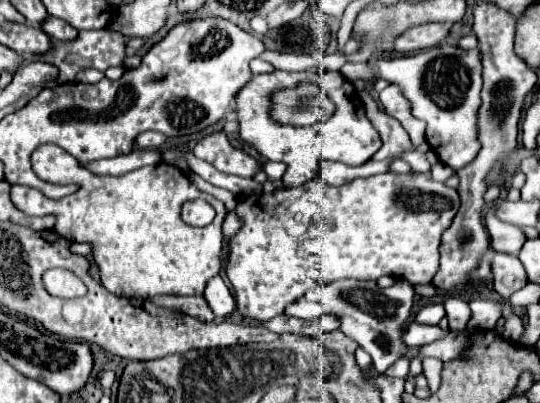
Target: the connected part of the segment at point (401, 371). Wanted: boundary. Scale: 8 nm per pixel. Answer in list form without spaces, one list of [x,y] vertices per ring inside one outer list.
[[[410,347],[406,355],[395,361],[384,373],[389,377],[406,379],[409,373],[409,364],[412,358],[418,356],[420,347]]]

